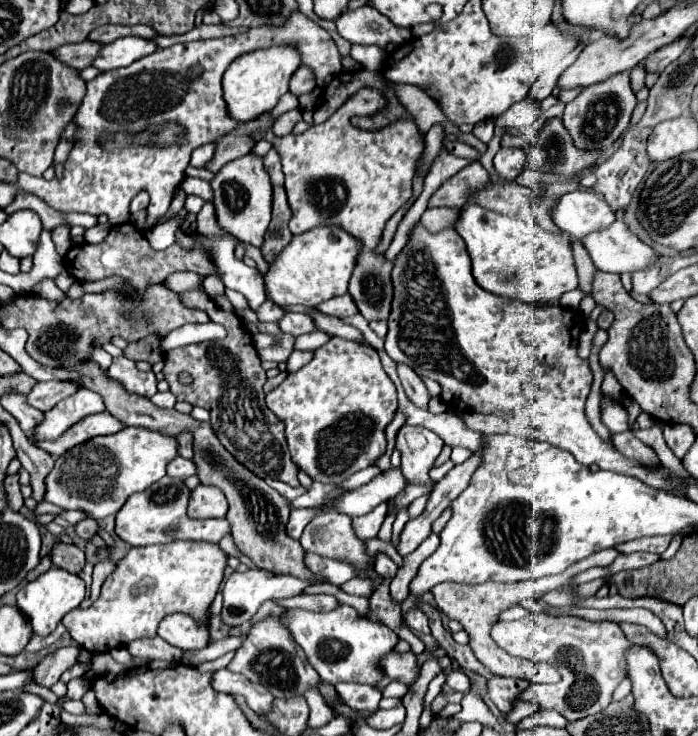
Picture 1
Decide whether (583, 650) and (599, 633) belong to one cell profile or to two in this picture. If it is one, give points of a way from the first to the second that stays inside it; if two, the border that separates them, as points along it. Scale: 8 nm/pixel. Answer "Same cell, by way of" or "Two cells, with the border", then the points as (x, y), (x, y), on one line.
Same cell, by way of (586, 637)

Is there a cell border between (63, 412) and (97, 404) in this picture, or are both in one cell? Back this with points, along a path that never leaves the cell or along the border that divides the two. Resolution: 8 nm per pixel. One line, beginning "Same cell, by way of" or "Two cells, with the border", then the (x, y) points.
Same cell, by way of (80, 411)

